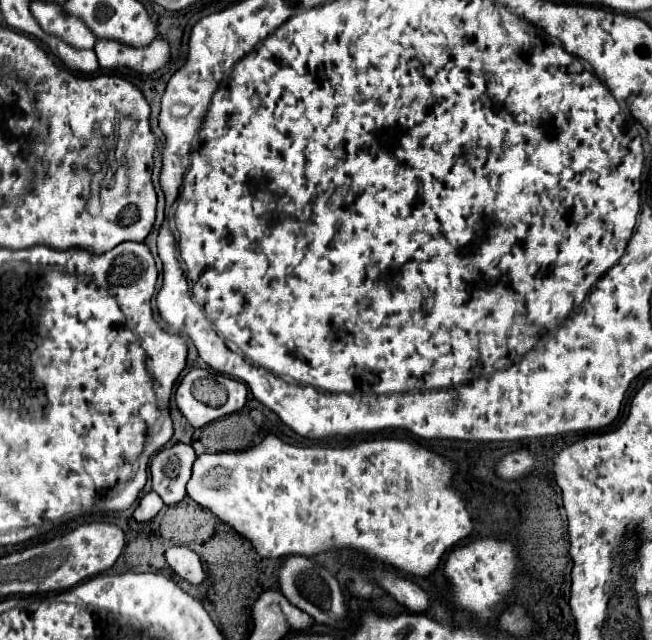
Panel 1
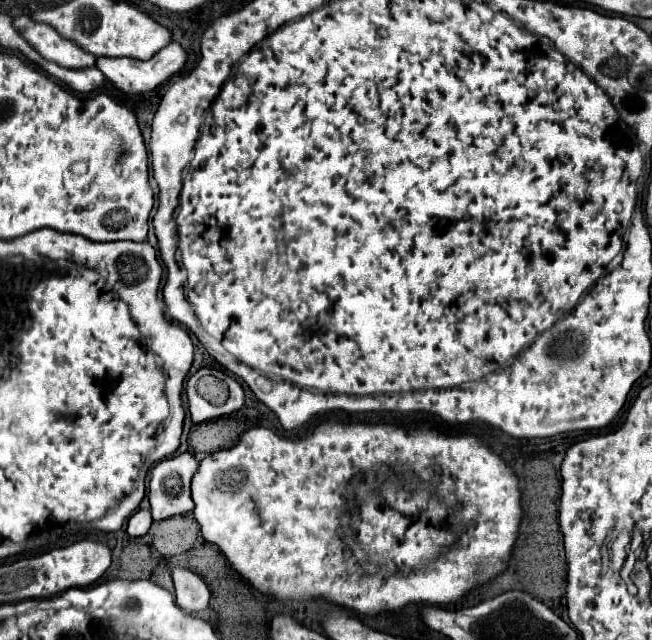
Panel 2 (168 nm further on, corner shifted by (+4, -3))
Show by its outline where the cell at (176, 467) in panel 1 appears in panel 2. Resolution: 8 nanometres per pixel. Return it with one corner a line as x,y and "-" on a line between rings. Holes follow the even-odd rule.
183,452
157,462
149,480
149,502
153,520
165,520
193,510
189,482
197,470
197,460

